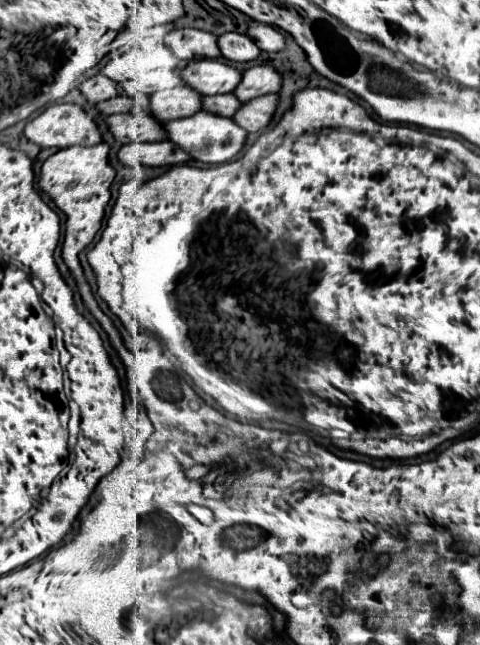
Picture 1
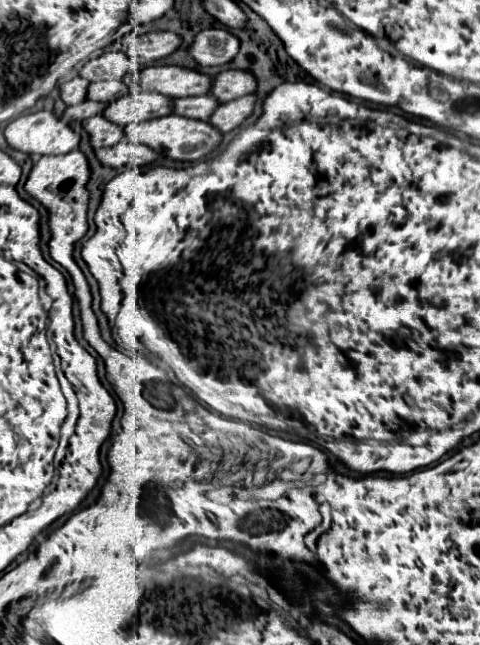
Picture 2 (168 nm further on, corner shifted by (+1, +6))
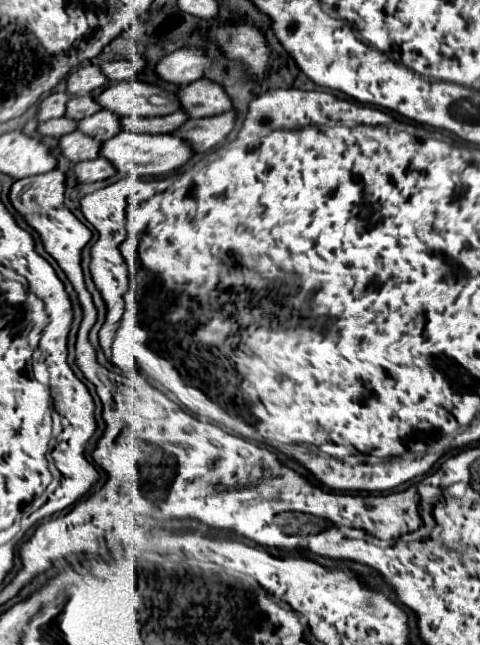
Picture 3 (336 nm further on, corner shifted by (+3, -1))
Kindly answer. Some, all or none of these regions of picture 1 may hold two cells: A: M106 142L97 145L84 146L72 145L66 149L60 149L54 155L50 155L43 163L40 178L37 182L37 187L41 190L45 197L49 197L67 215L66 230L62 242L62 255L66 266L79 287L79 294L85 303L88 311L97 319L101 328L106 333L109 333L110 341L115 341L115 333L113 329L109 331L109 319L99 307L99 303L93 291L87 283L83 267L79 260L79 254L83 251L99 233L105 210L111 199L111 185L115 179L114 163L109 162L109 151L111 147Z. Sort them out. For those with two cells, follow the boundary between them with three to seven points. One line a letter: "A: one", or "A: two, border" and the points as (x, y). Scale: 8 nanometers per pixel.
A: one

